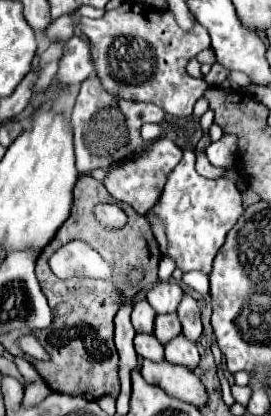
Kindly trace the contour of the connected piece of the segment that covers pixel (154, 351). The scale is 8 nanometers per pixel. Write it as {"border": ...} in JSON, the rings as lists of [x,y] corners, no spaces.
{"border":[[[136,334],[134,348],[140,358],[152,360],[152,362],[164,360],[164,346],[160,342],[156,342],[154,334]]]}

